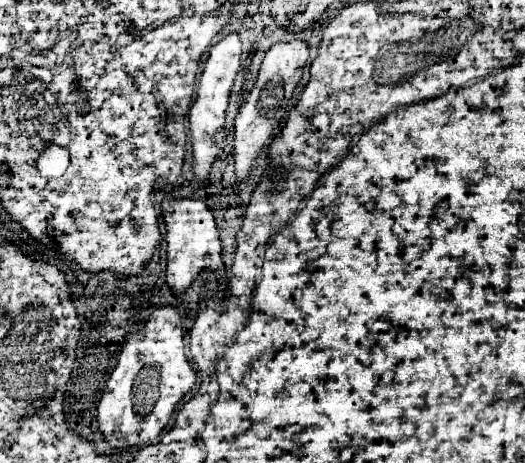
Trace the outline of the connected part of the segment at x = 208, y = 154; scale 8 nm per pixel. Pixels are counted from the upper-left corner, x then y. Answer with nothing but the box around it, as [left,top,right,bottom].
[190,31,240,183]

